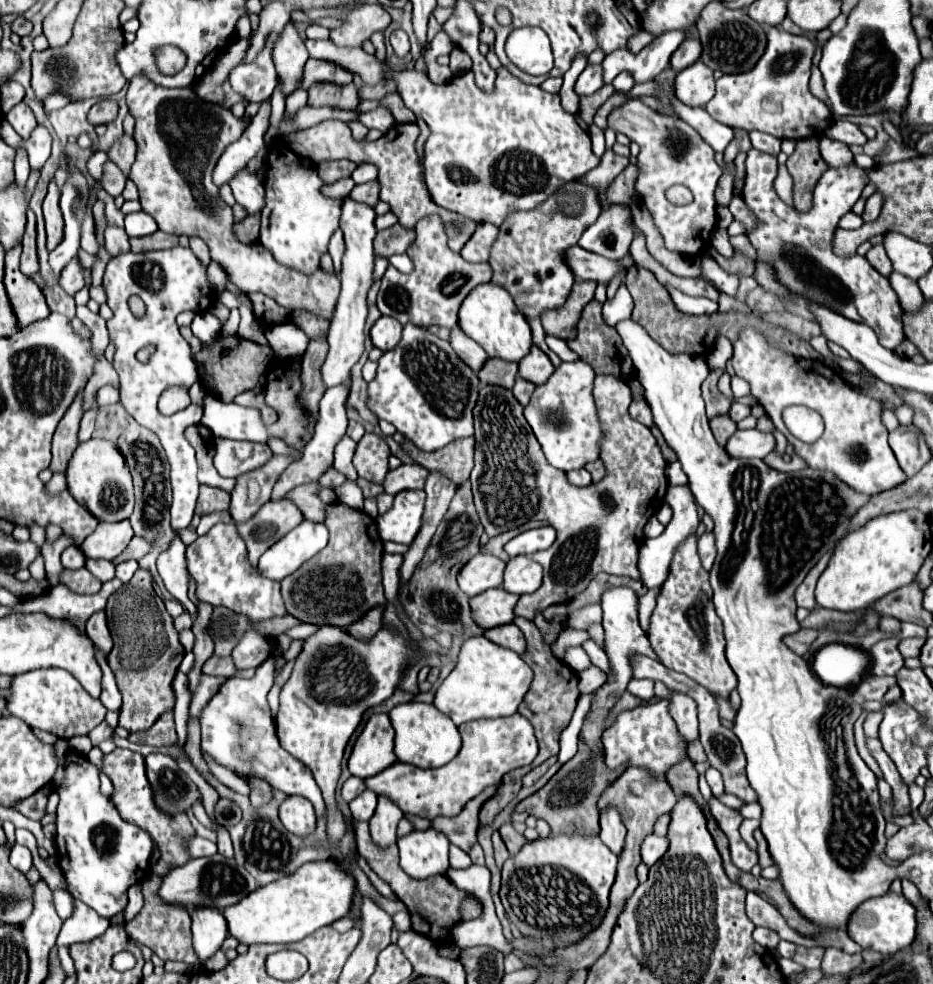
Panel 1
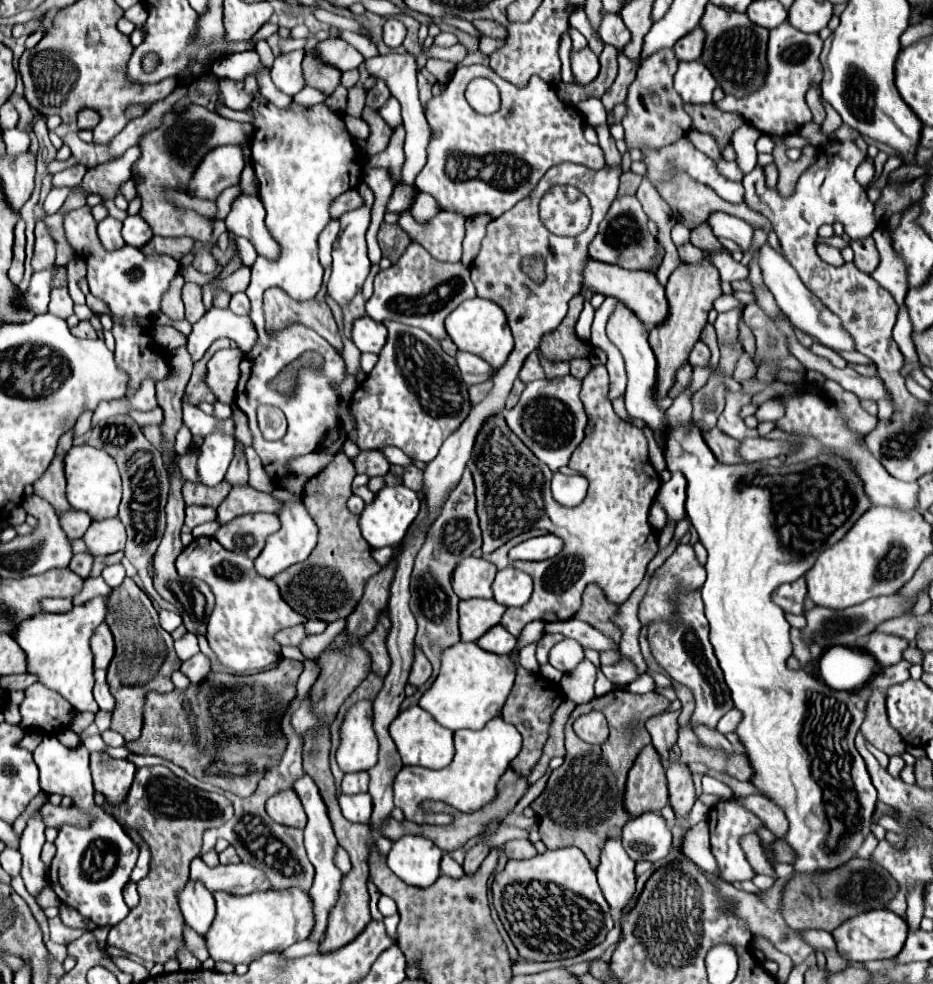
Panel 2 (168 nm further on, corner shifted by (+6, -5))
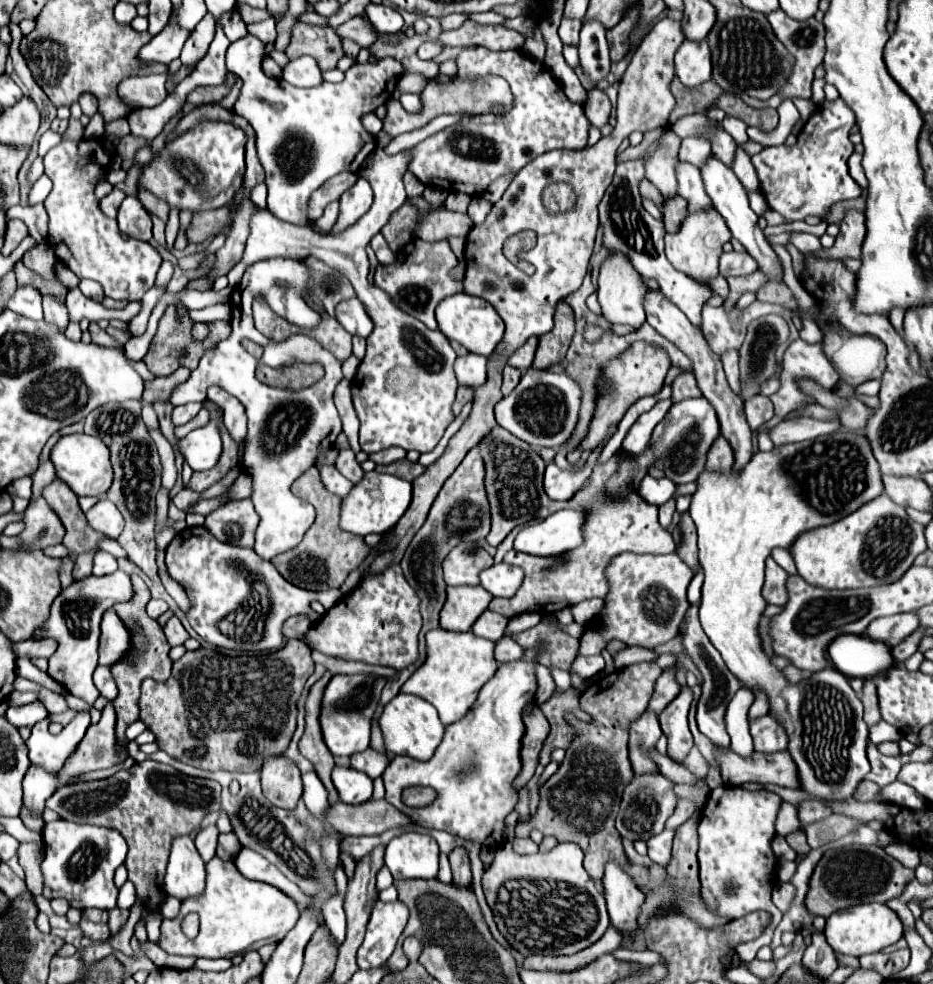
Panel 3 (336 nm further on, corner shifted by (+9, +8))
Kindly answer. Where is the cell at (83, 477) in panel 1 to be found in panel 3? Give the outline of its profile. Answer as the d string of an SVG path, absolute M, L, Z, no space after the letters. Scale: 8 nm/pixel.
M63 435L51 449L51 461L55 465L57 477L65 481L77 497L101 497L113 483L113 467L109 461L109 449L101 439L91 435Z

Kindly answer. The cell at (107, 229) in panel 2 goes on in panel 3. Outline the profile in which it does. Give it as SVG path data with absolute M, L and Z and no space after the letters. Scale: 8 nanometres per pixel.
M115 187L115 189L101 201L101 211L103 211L109 219L115 219L115 217L117 217L117 209L119 209L119 205L121 205L123 199L125 199L125 193Z

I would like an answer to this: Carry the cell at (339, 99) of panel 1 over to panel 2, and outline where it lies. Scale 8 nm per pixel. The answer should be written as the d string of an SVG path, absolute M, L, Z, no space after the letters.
M306 52L302 68L304 68L306 84L322 90L324 94L332 94L340 84L342 72L336 70L334 66L324 66L324 62L320 62L320 58L316 58L316 54L312 52Z

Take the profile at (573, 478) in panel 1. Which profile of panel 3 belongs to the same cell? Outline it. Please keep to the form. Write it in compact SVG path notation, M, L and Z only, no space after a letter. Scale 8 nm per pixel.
M614 424L609 428L605 440L589 455L585 469L581 469L581 471L569 471L569 469L557 467L555 463L547 465L547 469L545 469L545 481L543 483L545 483L545 493L551 499L567 501L567 499L571 499L581 489L581 485L585 483L585 479L589 477L589 473L592 473L593 465L595 465L595 461L597 461L605 443L617 431L617 425Z

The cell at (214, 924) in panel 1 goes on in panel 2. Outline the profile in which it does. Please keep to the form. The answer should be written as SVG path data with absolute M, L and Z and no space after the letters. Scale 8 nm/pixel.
M190 880L178 892L178 904L180 904L186 924L192 926L198 934L206 934L216 916L212 892L204 890L204 886L200 886L200 882Z

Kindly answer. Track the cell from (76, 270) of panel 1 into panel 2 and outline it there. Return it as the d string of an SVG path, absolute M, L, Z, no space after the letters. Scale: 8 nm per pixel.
M56 288L50 294L50 312L56 314L58 318L68 318L74 314L74 302L68 294L68 288Z

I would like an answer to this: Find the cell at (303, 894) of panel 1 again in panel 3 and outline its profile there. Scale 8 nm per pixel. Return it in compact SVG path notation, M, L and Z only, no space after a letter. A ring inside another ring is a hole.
M213 857L207 863L207 887L205 893L193 901L183 901L181 913L175 919L163 919L159 945L173 955L193 955L193 957L235 957L237 953L259 950L263 945L280 942L297 923L299 907L281 889L245 879L231 861ZM197 913L201 927L195 941L183 937L181 921L185 915Z

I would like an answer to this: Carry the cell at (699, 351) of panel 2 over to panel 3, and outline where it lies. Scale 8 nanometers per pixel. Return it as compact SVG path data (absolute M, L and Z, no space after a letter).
M643 159L637 161L627 161L627 163L619 163L613 183L607 189L603 201L599 203L599 223L603 227L603 247L609 253L621 253L625 255L631 265L635 267L635 271L643 277L643 279L657 279L659 289L675 303L679 305L679 309L689 317L689 321L695 327L702 330L702 309L703 303L713 295L713 291L697 281L693 281L691 277L687 277L685 273L677 271L665 257L665 227L661 221L653 219L645 209L643 209L643 197L639 193L639 183L645 177L643 171Z

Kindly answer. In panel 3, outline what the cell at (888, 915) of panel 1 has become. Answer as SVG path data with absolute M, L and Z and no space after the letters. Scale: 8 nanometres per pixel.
M863 903L863 905L855 905L843 911L833 913L827 919L825 925L825 937L827 943L845 955L853 955L853 957L861 957L865 953L877 953L893 943L897 943L903 937L903 923L899 919L899 915L889 909L885 903Z

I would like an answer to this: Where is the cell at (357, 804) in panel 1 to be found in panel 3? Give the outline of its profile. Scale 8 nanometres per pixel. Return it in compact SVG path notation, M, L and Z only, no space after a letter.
M335 767L333 769L333 785L339 791L339 797L343 803L365 803L373 795L373 779L367 777L361 771Z

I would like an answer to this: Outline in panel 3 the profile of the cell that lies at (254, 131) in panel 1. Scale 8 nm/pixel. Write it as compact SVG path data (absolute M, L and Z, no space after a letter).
M203 121L195 129L167 143L159 159L141 169L139 187L165 199L171 207L189 211L217 209L229 203L233 189L241 185L245 173L245 133L229 123Z

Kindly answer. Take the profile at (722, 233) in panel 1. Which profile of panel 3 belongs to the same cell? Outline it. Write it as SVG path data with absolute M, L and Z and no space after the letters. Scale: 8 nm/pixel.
M723 253L721 261L719 261L719 273L723 277L731 277L731 275L749 275L757 271L757 261L753 261L753 257L749 257L749 253Z

